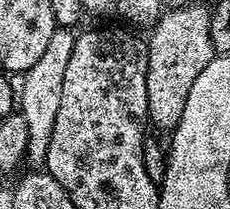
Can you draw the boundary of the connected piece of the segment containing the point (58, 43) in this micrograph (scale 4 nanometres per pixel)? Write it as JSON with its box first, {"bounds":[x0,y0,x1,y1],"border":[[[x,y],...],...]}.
{"bounds":[17,27,76,166],"border":[[[57,27],[49,39],[45,51],[29,67],[27,72],[22,74],[23,86],[17,89],[17,109],[22,113],[28,124],[29,147],[27,148],[26,162],[33,163],[32,166],[40,166],[48,153],[49,138],[53,133],[53,125],[56,123],[57,110],[61,104],[61,79],[65,79],[65,71],[69,59],[73,55],[76,34],[67,27]]]}

